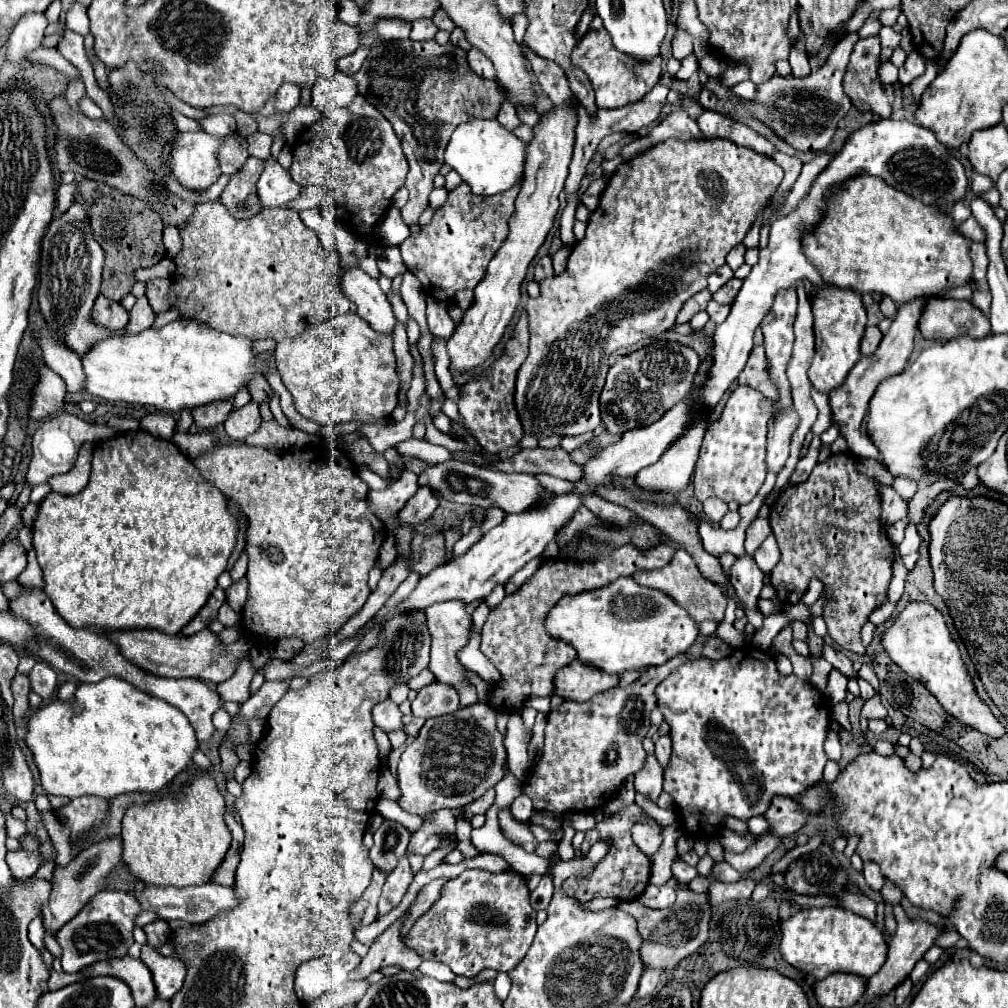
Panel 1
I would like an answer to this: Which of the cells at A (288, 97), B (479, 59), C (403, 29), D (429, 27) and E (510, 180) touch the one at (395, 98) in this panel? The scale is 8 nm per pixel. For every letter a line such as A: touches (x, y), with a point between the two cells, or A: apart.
A: apart
B: touches (475, 72)
C: touches (393, 40)
D: touches (420, 40)
E: touches (457, 126)

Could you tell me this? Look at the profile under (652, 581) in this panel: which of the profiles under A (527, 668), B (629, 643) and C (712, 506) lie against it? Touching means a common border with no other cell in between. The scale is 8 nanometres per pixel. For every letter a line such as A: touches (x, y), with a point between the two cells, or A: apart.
A: touches (656, 568)
B: touches (670, 598)
C: apart

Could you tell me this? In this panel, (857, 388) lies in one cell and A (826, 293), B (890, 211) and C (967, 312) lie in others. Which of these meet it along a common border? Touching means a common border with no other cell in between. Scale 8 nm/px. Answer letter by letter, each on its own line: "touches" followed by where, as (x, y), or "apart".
A: touches (846, 376)
B: touches (912, 300)
C: touches (920, 314)

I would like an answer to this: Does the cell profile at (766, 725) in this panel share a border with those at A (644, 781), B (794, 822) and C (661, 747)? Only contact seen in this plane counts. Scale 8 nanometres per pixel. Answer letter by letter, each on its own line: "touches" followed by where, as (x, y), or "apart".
A: touches (662, 779)
B: touches (778, 795)
C: touches (671, 750)

